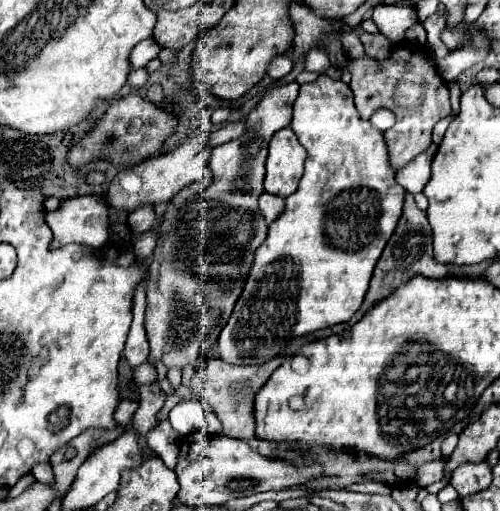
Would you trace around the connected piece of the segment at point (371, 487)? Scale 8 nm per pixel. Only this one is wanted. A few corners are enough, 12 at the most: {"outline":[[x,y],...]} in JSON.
{"outline":[[372,481],[342,489],[366,494],[391,495],[391,487]]}

